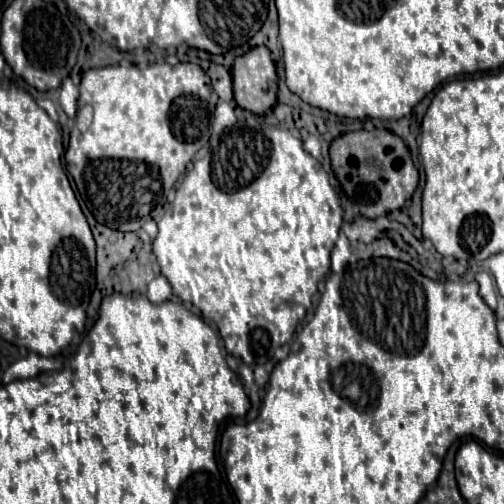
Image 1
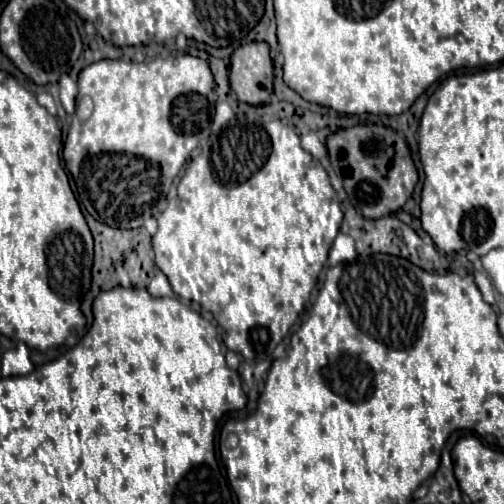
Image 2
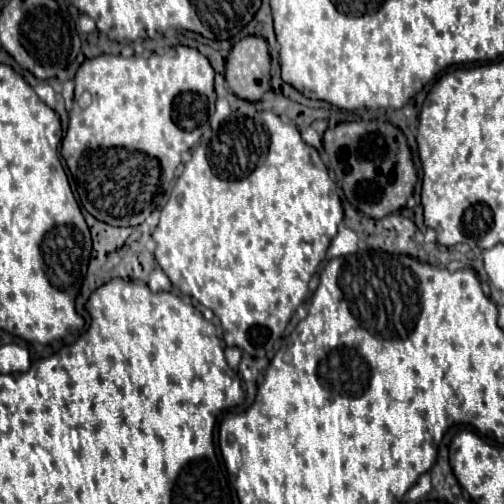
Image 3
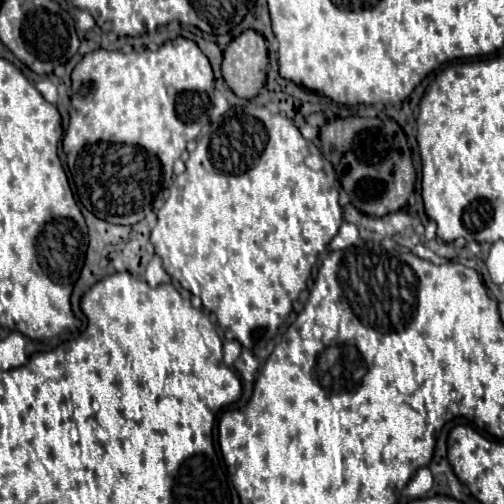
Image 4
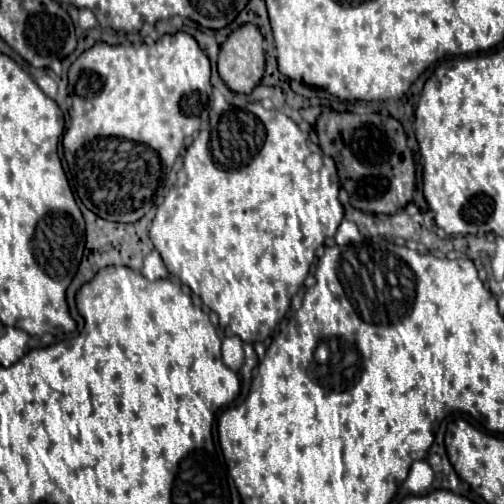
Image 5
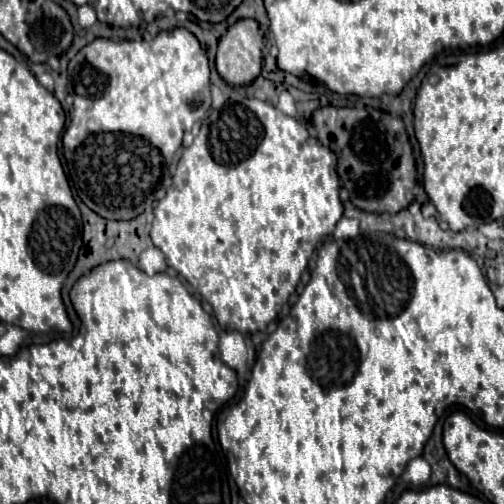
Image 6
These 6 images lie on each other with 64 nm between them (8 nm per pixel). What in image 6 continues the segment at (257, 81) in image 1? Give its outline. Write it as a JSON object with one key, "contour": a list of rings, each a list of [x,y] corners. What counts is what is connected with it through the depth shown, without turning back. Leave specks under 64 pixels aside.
{"contour":[[[238,20],[218,42],[216,70],[230,86],[252,84],[262,70],[264,38],[256,20]]]}

